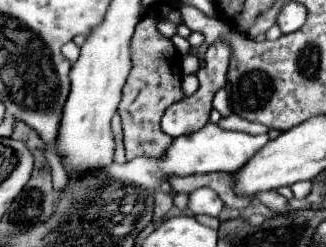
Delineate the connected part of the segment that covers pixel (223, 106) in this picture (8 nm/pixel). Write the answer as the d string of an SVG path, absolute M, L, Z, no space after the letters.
M222 88L216 96L214 96L214 108L226 118L226 116L230 116L232 114L232 108L230 108L230 98L228 98L228 94L226 94L226 90Z

